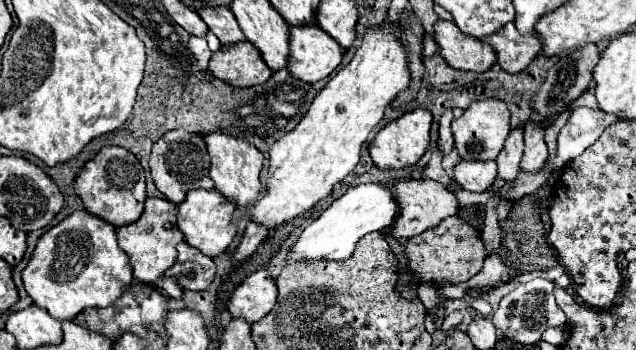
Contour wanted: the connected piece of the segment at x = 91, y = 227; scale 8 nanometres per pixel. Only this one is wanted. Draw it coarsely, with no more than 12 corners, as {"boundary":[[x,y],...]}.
{"boundary":[[74,211],[22,271],[56,319],[108,307],[132,267],[116,227]]}

